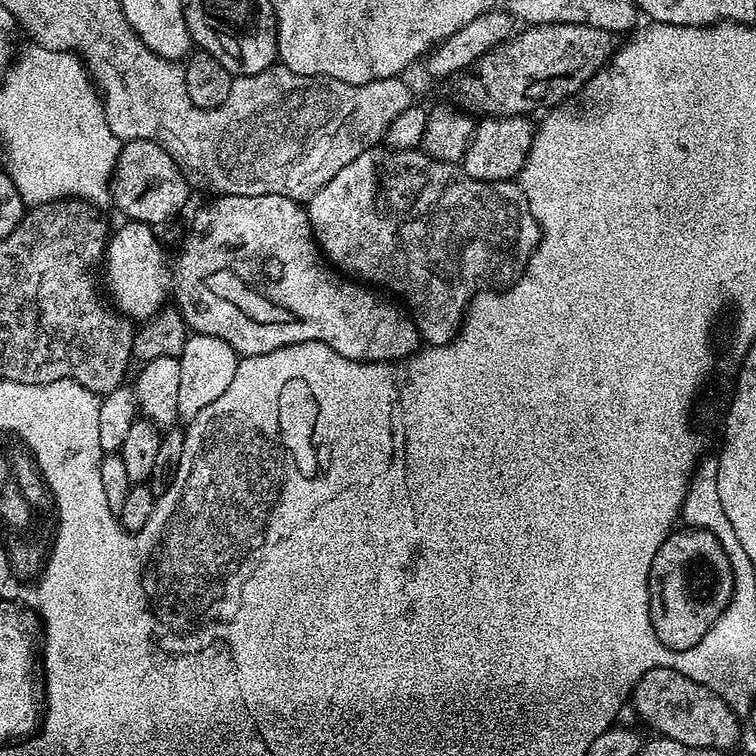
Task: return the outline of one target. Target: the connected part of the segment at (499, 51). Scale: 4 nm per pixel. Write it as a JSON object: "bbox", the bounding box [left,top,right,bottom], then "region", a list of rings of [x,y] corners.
{"bbox":[448,24,614,118],"region":[[[534,24],[512,34],[496,48],[482,54],[470,68],[451,77],[448,92],[451,103],[487,118],[489,116],[528,116],[563,105],[568,92],[583,89],[589,78],[608,63],[614,51],[613,33],[585,24]]]}

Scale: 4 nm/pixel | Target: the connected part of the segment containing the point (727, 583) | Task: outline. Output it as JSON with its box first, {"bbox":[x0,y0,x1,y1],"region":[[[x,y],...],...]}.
{"bbox":[652,526,734,652],"region":[[[684,526],[673,530],[662,541],[652,563],[652,572],[655,579],[656,576],[660,579],[660,589],[654,592],[654,604],[658,609],[654,623],[658,638],[675,652],[698,646],[707,632],[715,628],[718,618],[732,601],[734,572],[726,550],[706,529]]]}

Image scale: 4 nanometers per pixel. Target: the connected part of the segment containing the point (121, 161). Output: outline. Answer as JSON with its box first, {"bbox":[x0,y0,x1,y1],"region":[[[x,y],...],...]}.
{"bbox":[112,140,190,226],"region":[[[129,140],[121,147],[116,168],[112,171],[112,204],[124,218],[153,226],[164,224],[187,206],[188,192],[190,193],[188,179],[165,148],[149,140]]]}

